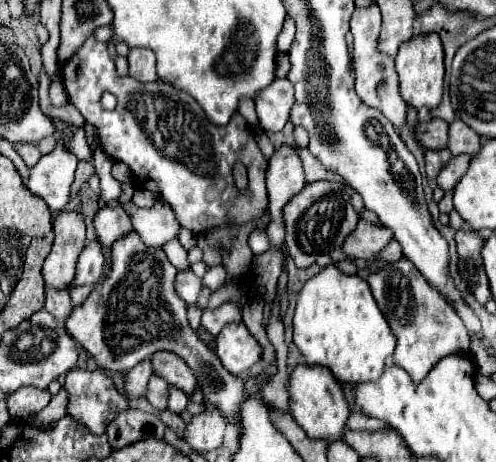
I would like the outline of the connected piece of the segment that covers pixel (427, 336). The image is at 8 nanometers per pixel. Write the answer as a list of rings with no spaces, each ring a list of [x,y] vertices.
[[[408,259],[384,265],[378,273],[368,277],[368,283],[378,307],[398,339],[392,355],[394,363],[408,371],[412,381],[422,381],[440,357],[448,357],[450,353],[468,353],[470,337],[462,319],[446,301],[442,301],[436,289],[420,277],[420,271]]]

